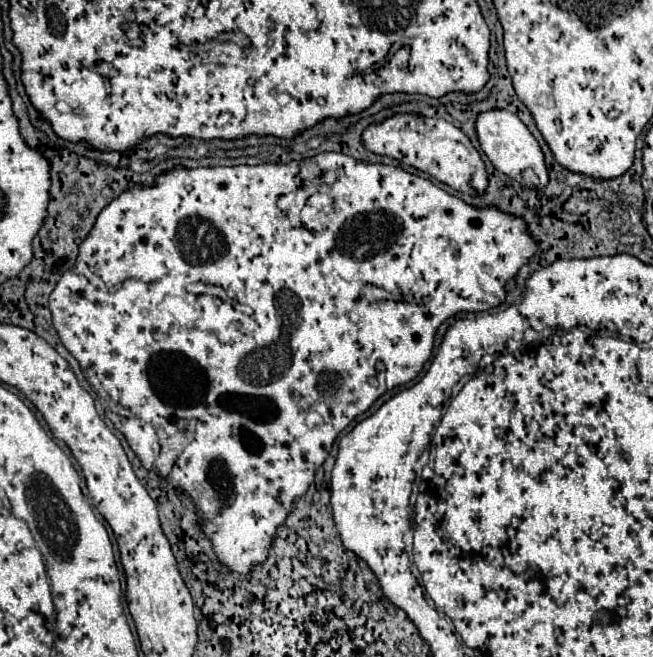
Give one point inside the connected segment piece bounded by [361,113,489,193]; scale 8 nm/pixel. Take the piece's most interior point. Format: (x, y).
(433, 146)

